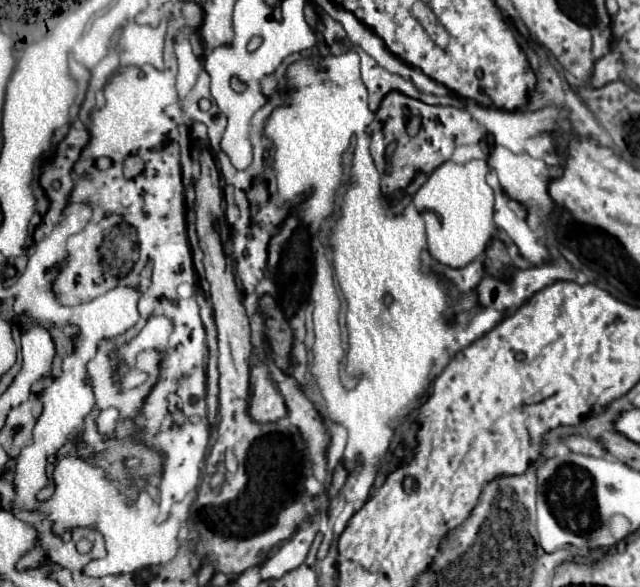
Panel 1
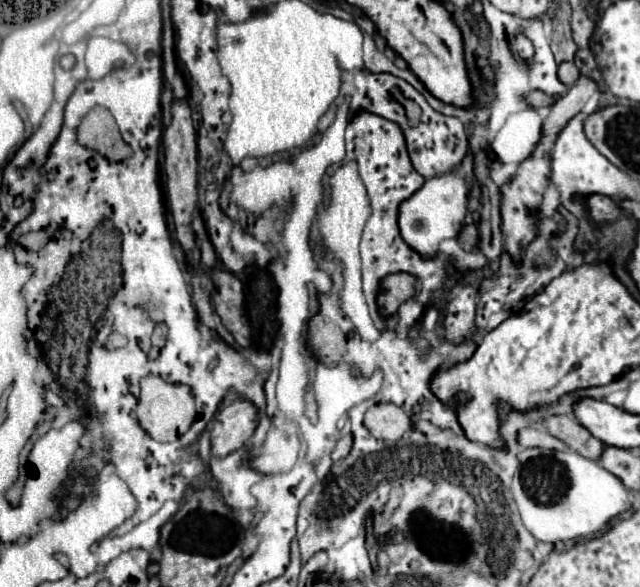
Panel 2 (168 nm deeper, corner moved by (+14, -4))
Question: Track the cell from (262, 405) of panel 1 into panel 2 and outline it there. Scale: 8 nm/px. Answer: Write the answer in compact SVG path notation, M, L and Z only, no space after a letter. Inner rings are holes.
M235 397L231 405L221 409L211 423L211 453L225 457L241 449L255 433L259 411L255 403Z

